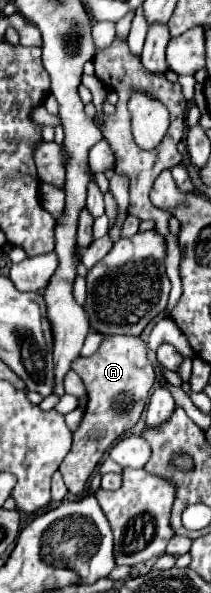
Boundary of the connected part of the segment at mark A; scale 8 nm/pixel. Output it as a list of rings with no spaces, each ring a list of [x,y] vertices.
[[[110,335],[105,341],[103,351],[97,351],[91,357],[79,355],[75,363],[71,363],[71,369],[81,377],[89,395],[85,417],[79,429],[73,433],[73,447],[59,467],[67,489],[75,495],[81,495],[85,491],[89,475],[101,461],[103,453],[111,447],[111,443],[125,431],[129,431],[141,417],[141,411],[155,381],[155,369],[147,361],[145,349],[147,345],[141,337]]]

